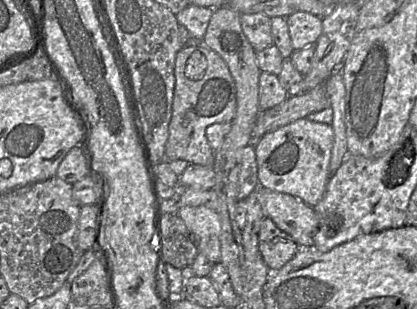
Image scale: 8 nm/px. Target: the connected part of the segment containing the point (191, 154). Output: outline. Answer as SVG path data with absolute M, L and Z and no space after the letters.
M204 44L183 46L176 55L175 87L172 101L172 116L169 123L169 135L165 146L165 159L168 161L184 160L190 164L213 167L215 151L211 148L206 128L215 123L230 123L236 115L237 99L236 85L226 62L213 50Z

